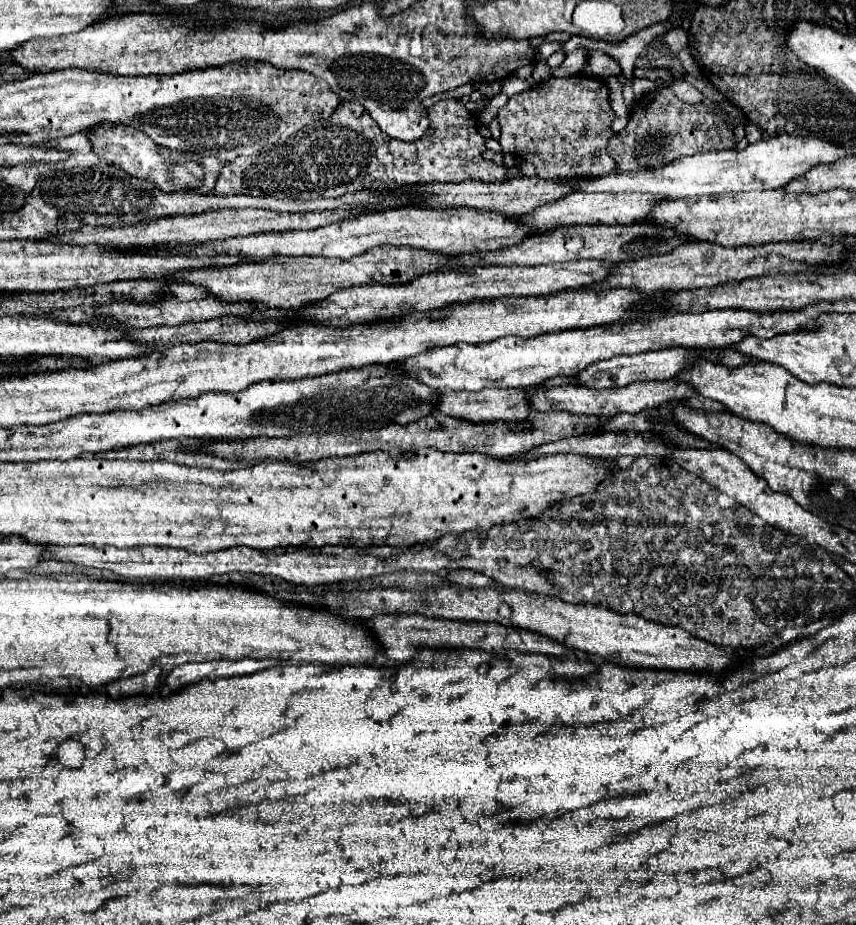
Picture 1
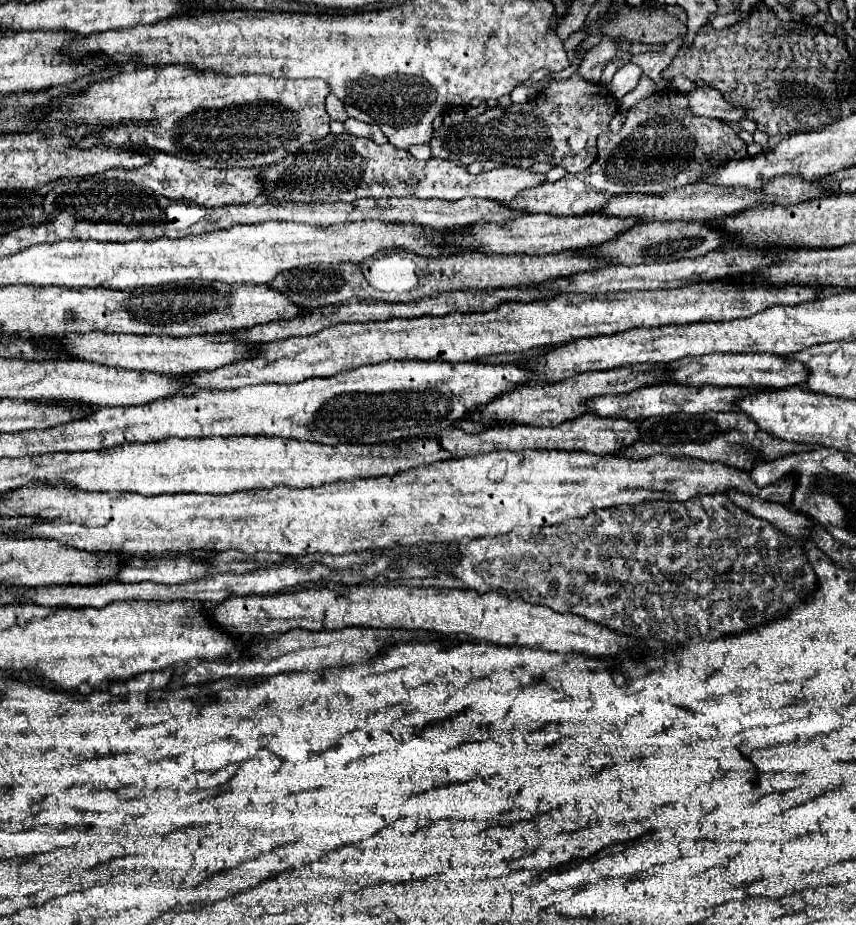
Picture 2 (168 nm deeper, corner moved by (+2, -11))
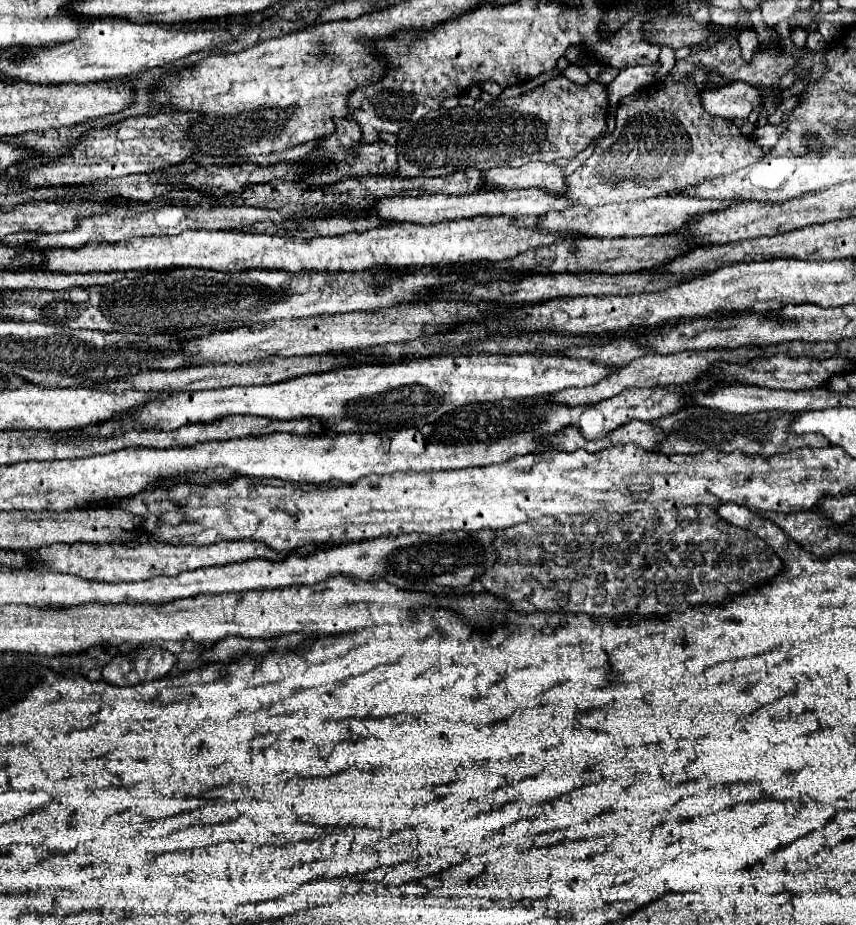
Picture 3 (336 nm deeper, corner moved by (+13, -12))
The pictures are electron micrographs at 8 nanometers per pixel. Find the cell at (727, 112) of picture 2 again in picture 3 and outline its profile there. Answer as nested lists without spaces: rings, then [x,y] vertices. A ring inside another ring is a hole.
[[[735,81],[719,89],[703,91],[701,103],[709,115],[725,119],[747,119],[753,107],[761,103],[761,93],[757,93],[749,83]]]

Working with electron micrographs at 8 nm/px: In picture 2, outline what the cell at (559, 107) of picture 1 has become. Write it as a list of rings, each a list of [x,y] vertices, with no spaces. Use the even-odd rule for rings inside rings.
[[[572,74],[568,80],[550,80],[550,84],[530,102],[510,104],[508,108],[492,106],[484,114],[476,118],[466,118],[462,124],[446,126],[442,124],[440,130],[432,132],[430,148],[432,156],[440,160],[450,160],[456,164],[472,164],[484,160],[496,160],[516,168],[530,168],[540,160],[546,160],[554,166],[562,166],[566,172],[584,172],[596,160],[596,140],[602,132],[608,132],[608,124],[618,110],[618,100],[610,96],[606,86],[590,84],[580,74]]]

